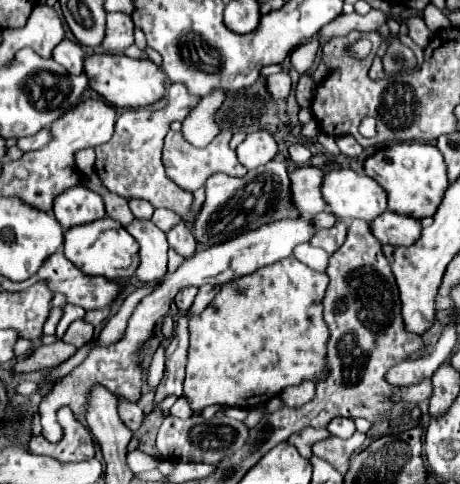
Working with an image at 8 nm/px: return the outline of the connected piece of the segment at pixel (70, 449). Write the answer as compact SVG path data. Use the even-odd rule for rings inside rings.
M68 406L58 408L56 414L58 414L58 424L62 426L64 432L62 440L52 444L42 434L30 436L28 452L38 456L50 456L58 462L84 462L94 458L96 444L86 424L82 424Z

